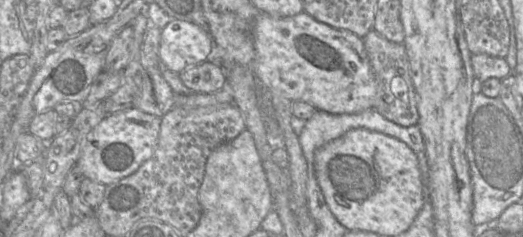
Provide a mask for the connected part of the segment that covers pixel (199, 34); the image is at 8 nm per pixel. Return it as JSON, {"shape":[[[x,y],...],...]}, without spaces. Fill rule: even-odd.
{"shape":[[[173,19],[161,29],[159,59],[175,73],[207,61],[212,50],[208,31],[196,24]]]}

